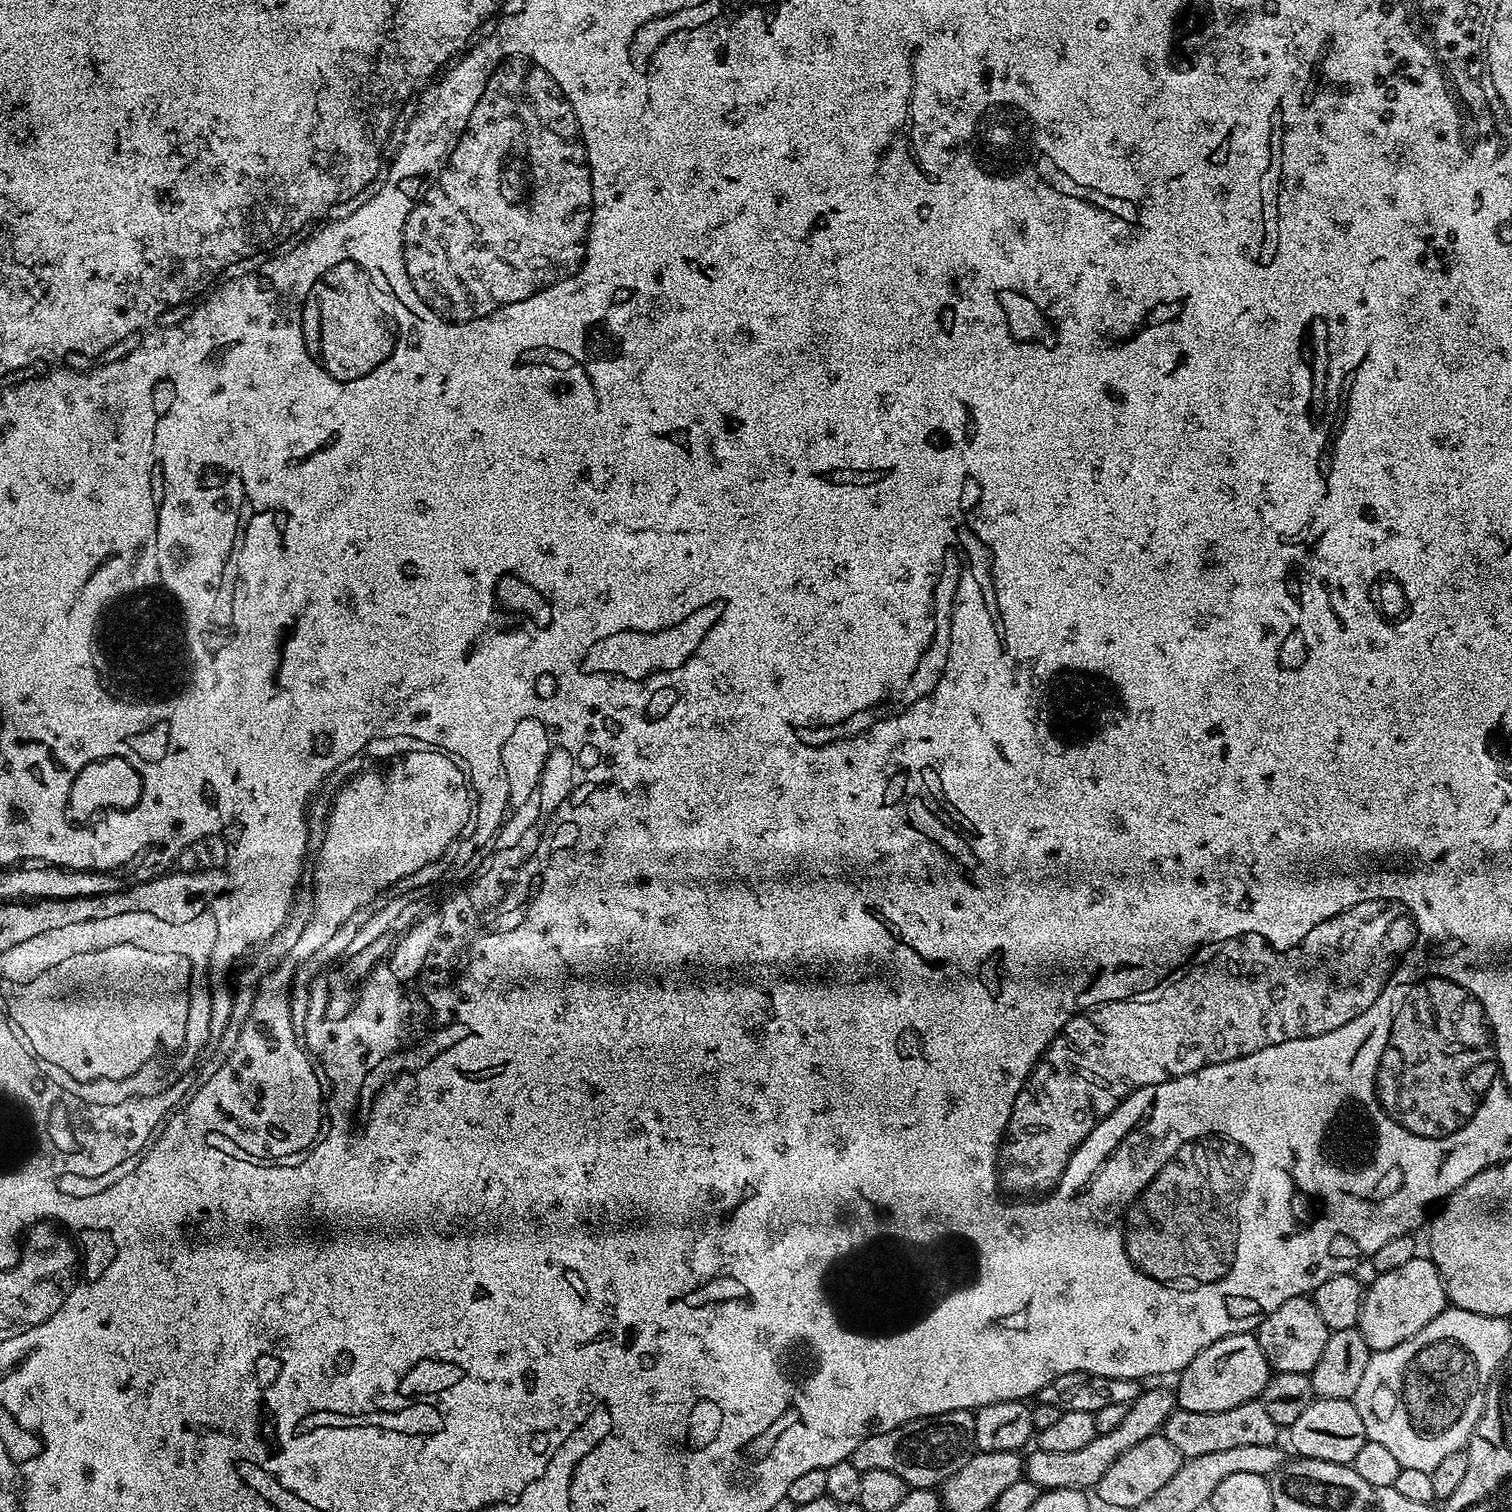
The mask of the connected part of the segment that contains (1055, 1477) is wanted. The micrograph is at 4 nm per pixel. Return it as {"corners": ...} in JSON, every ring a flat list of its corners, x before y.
{"corners":[[1152,1388,1141,1391,1135,1402,1128,1405,1128,1413,1116,1430,1096,1435,1090,1446,1082,1446,1082,1450,1051,1451,1042,1450,1039,1446,1033,1447,1032,1453,1027,1453,1024,1461,1024,1476,1034,1486,1042,1490,1053,1488,1077,1488,1083,1490,1095,1489,1097,1482,1110,1470,1110,1466,1130,1446,1138,1446,1144,1438,1157,1435,1163,1429,1166,1418,1177,1407,1176,1397,1171,1391,1164,1388]]}

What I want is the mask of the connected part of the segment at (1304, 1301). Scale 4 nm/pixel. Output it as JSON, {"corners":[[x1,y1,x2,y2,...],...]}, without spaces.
{"corners":[[1295,1296,1290,1302,1282,1302,1282,1306,1264,1319,1258,1329,1262,1354,1266,1354,1272,1372,1311,1373,1326,1346,1328,1334,1326,1322,1322,1322,1318,1308,1308,1296]]}

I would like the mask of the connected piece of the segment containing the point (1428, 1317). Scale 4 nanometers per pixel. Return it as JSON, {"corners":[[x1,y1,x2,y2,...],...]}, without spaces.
{"corners":[[1417,1254,1410,1262,1398,1266,1398,1270,1386,1270,1371,1278,1372,1285,1369,1283,1364,1293,1358,1327,1366,1346,1373,1352,1390,1350,1406,1342,1406,1338,1414,1338,1422,1326,1434,1322,1449,1307,1442,1278,1434,1262,1423,1255]]}

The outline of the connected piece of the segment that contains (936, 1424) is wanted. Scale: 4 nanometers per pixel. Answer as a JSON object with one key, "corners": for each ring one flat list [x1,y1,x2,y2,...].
{"corners":[[950,1410,946,1414,923,1416,906,1422,894,1430,867,1436,851,1454,851,1462,858,1471,890,1470,908,1484,909,1489,943,1485,977,1451,974,1442,974,1415,969,1410]]}

